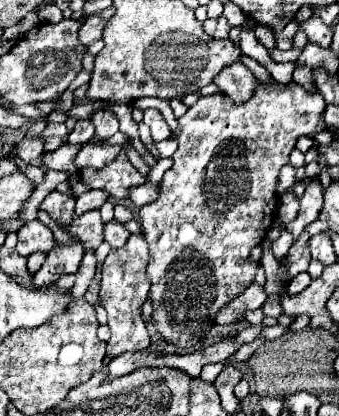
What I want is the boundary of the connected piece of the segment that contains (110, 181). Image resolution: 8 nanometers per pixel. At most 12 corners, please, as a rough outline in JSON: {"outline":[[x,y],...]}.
{"outline":[[124,150],[100,170],[82,168],[80,180],[128,198],[130,188],[146,182]]}

